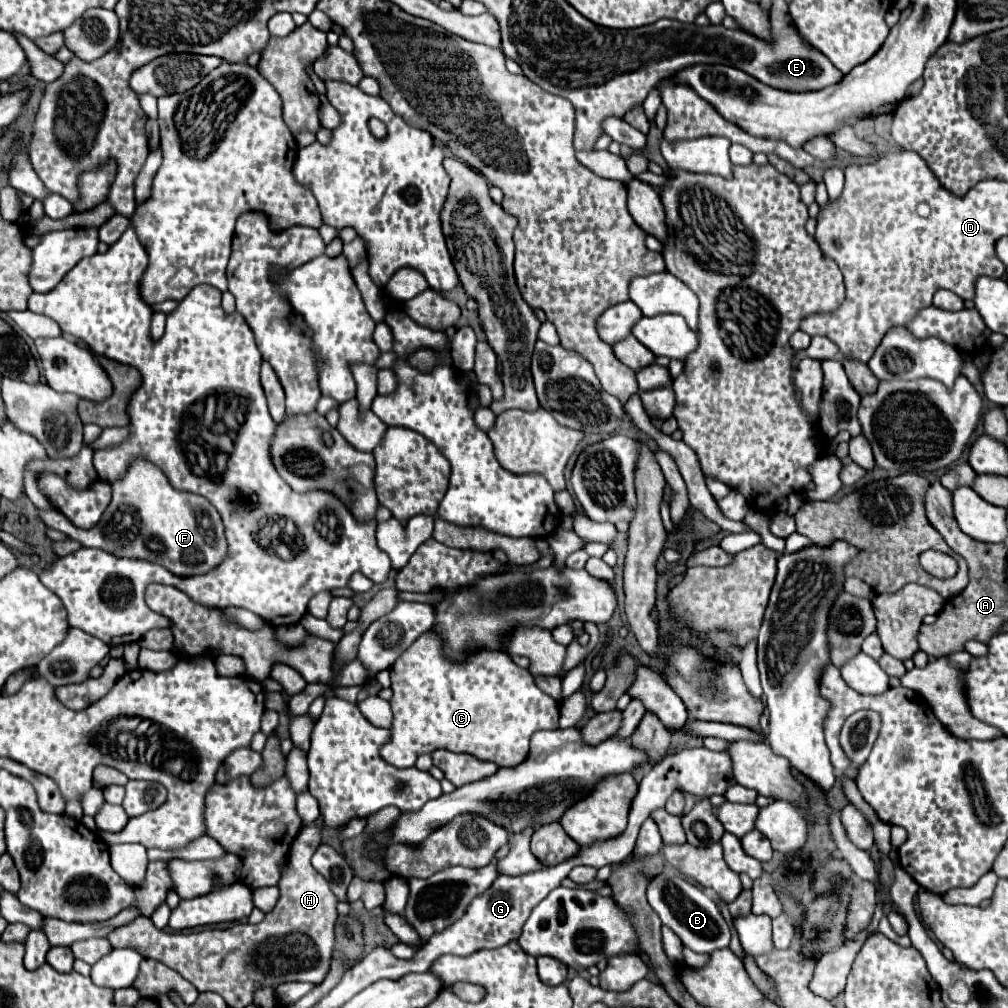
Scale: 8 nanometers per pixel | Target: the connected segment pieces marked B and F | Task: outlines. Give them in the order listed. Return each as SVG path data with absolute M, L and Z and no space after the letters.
M662 872L648 884L646 898L648 904L654 908L654 912L660 916L662 924L674 930L686 948L698 954L712 954L714 950L728 948L732 938L730 926L724 920L716 900L706 896L702 888L686 882L682 876L668 876L666 872Z
M136 460L128 472L112 484L112 502L94 528L74 528L68 518L52 510L40 510L40 518L48 528L66 532L80 546L100 548L120 558L160 564L176 576L206 574L214 570L228 552L224 526L216 508L198 494L174 490L162 470L146 460Z

